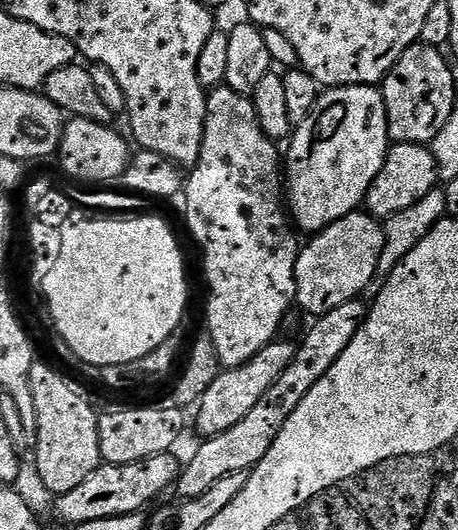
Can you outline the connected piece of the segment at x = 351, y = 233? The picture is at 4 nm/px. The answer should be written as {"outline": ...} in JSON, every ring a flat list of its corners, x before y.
{"outline":[[354,212,316,231,310,238,313,239,297,252,296,305,312,316,320,316,339,308,339,304,358,301,361,293,368,291,375,268,379,268,379,256,385,243,384,225,368,212]]}

